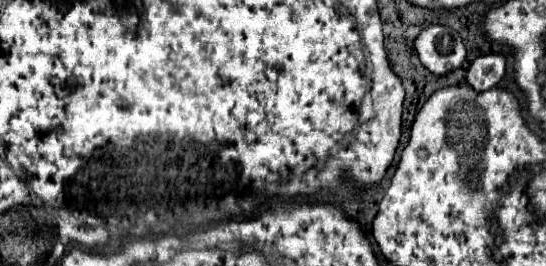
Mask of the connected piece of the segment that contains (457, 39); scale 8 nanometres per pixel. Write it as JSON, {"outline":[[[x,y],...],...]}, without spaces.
{"outline":[[[449,26],[425,28],[415,40],[415,50],[421,64],[437,76],[459,68],[467,56],[459,32]]]}

